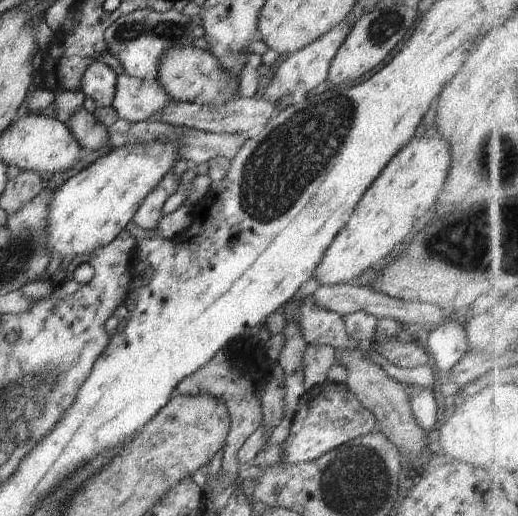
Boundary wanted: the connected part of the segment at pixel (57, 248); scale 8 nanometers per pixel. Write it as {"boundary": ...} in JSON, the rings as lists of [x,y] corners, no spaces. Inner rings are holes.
{"boundary":[[[160,137],[148,144],[135,144],[114,148],[108,155],[92,163],[90,167],[76,173],[64,185],[58,187],[51,197],[47,216],[47,251],[52,257],[72,257],[91,255],[98,249],[107,247],[117,239],[125,226],[133,221],[136,211],[145,196],[167,175],[174,166],[174,157],[179,157],[179,144]]]}

